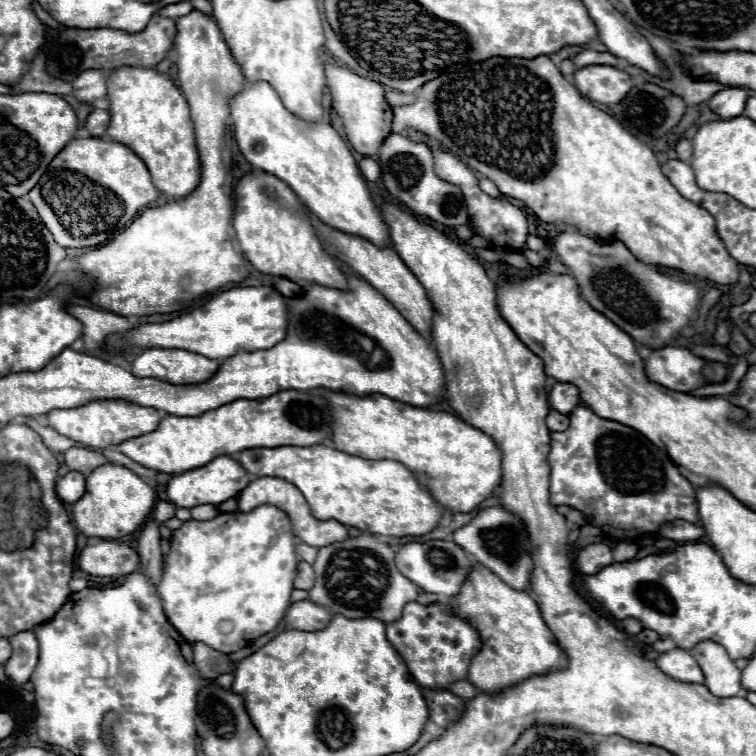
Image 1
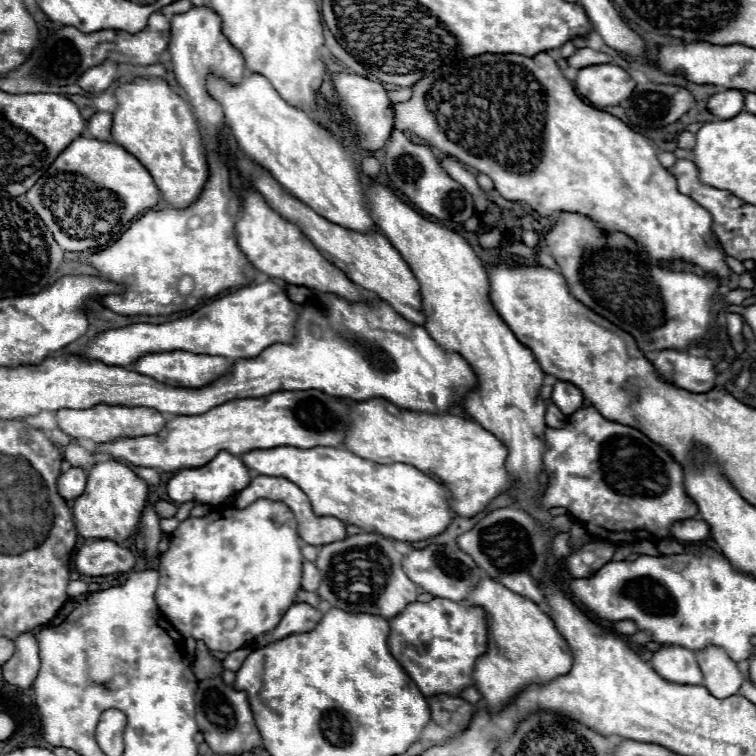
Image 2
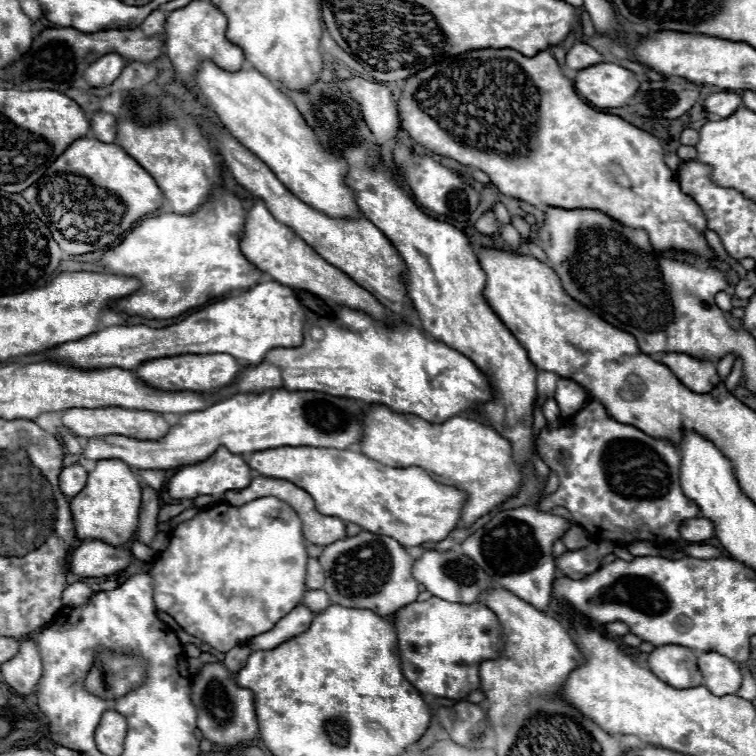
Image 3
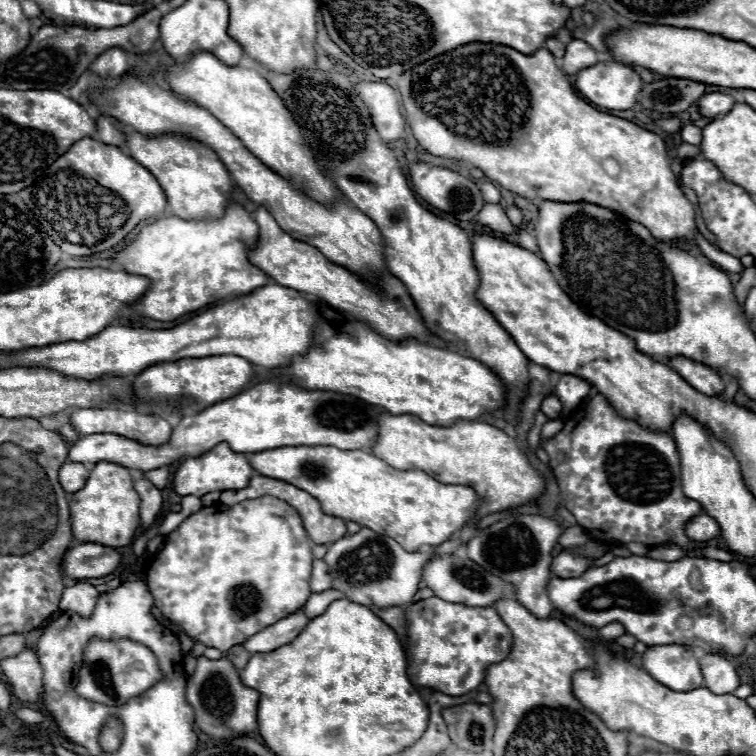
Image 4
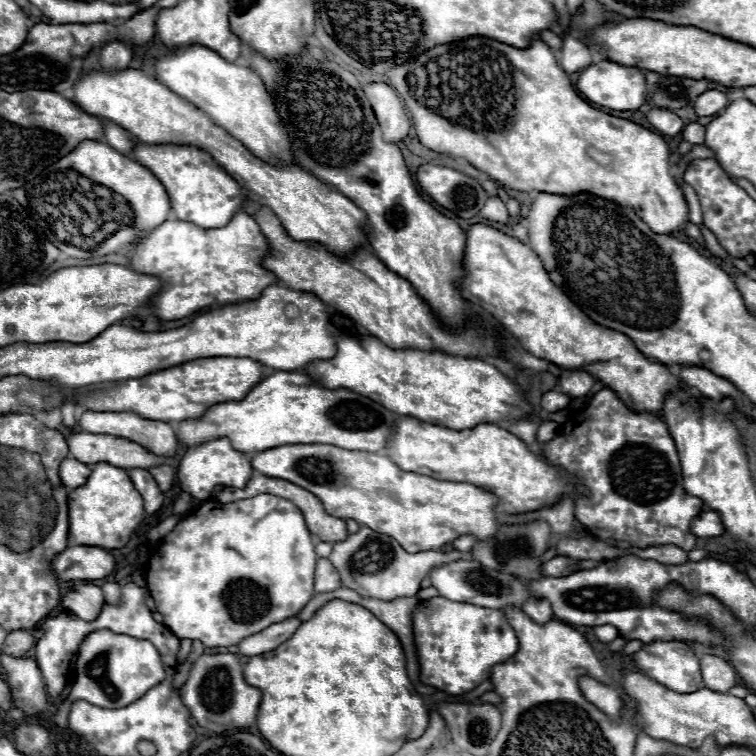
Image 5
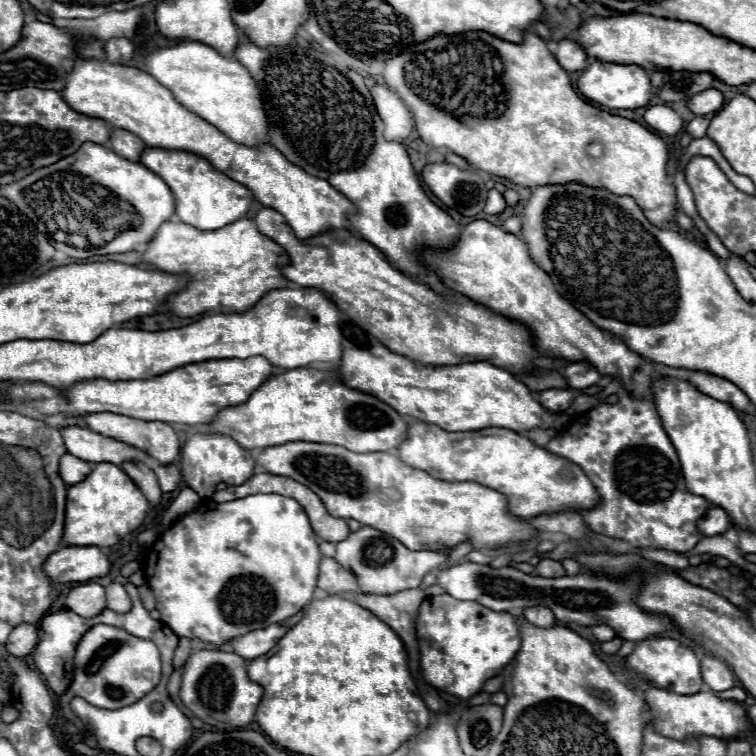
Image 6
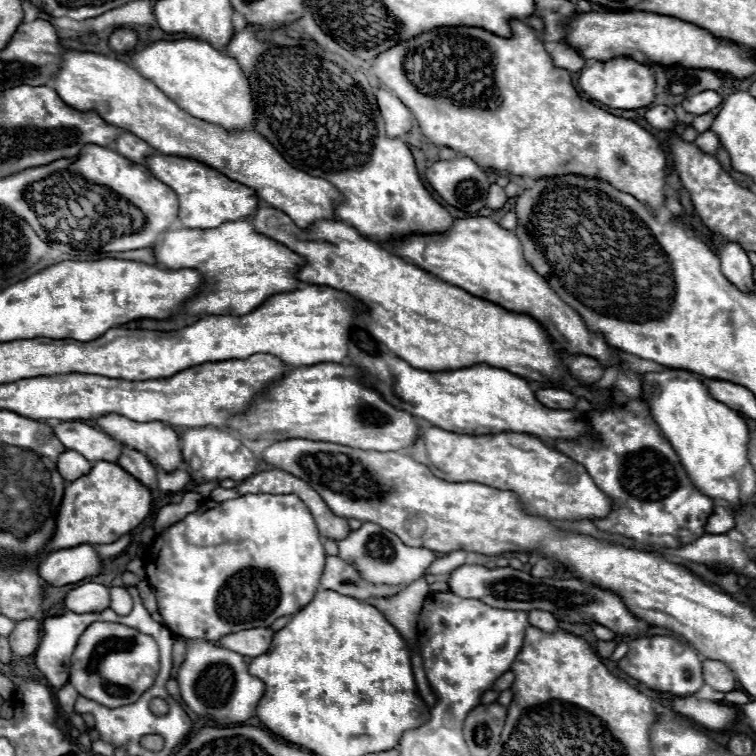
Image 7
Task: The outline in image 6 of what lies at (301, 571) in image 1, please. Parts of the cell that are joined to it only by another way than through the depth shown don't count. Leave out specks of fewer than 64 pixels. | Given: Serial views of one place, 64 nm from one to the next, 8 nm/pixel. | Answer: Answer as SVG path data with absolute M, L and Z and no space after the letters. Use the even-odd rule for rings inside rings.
M322 558L318 588L328 594L346 594L346 592L364 594L358 592L358 582L354 580L354 574L348 568L342 568L334 558Z

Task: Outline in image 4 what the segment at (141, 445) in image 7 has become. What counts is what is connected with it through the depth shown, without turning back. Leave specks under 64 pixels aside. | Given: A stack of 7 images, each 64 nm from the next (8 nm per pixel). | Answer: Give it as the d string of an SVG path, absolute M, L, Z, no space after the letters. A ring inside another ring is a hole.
M80 408L70 414L70 420L80 434L118 434L146 446L168 444L172 434L172 426L164 418L136 410Z

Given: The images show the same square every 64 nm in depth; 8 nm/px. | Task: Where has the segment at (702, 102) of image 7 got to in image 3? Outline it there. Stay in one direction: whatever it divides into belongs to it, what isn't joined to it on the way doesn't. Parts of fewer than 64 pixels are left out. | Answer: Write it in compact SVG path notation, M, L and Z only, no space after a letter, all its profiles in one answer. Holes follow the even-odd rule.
M720 92L720 94L710 94L704 100L704 110L710 114L718 114L722 118L730 116L736 108L742 106L742 98L734 92Z

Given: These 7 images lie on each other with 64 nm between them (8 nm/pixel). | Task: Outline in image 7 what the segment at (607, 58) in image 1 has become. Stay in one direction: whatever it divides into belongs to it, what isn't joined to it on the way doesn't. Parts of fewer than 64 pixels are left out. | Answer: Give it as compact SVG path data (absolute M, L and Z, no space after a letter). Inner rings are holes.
M560 42L560 44L550 52L550 56L552 56L554 66L564 68L564 70L568 70L568 72L578 72L578 70L582 70L584 64L586 64L586 60L584 60L582 56L578 56L566 42Z

